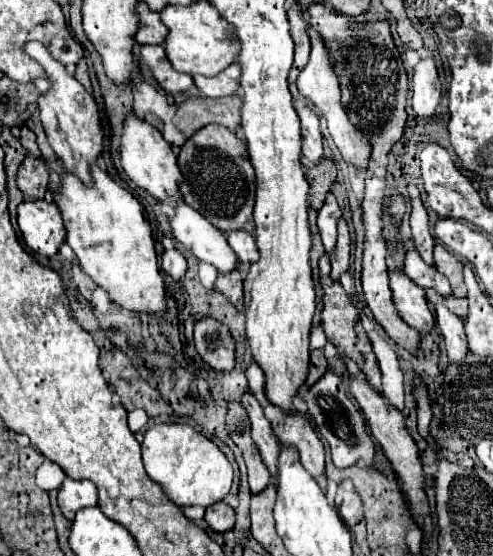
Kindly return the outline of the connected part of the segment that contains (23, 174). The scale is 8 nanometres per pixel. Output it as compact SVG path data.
M32 152L26 156L18 172L18 188L34 200L44 198L48 190L48 170L40 156L34 156Z

